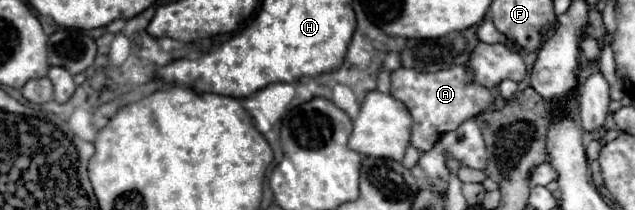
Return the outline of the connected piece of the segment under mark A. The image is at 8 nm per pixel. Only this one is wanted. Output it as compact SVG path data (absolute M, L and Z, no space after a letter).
M454 66L434 74L420 74L408 68L398 68L396 72L392 72L390 94L402 104L406 104L406 108L410 110L414 120L410 142L420 152L430 150L440 136L456 130L464 120L476 118L482 110L488 110L490 104L496 102L496 92L490 92L488 88L474 84L466 66Z

